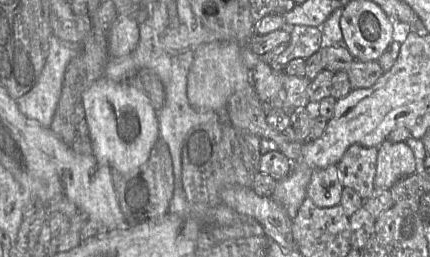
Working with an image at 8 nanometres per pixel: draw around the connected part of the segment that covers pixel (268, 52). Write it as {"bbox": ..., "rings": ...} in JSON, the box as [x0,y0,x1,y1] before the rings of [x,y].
{"bbox":[242,27,290,73],"rings":[[[288,27],[265,35],[254,34],[248,44],[242,47],[242,58],[250,73],[258,61],[271,64],[288,47],[290,37]]]}

